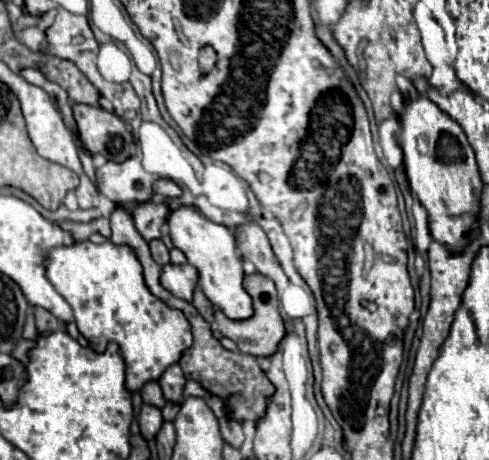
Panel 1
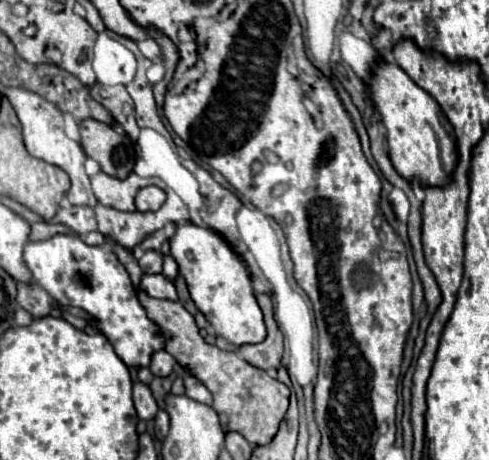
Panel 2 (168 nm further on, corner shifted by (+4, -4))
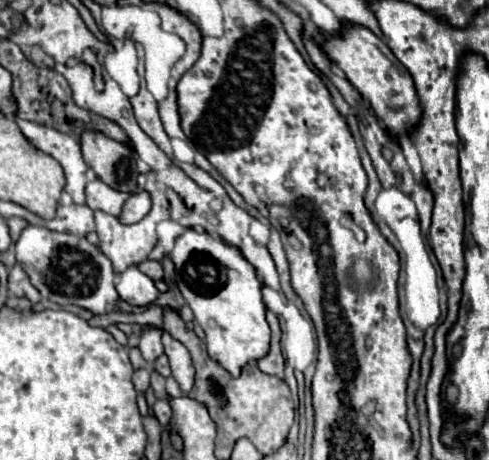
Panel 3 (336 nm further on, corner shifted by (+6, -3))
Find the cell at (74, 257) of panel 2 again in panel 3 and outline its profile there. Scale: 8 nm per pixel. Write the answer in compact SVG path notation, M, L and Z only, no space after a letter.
M29 225L15 243L15 257L29 275L33 287L49 301L57 305L77 305L89 309L93 315L119 311L117 303L121 297L115 289L117 273L113 271L113 263L109 263L103 251L87 239L73 233L57 233L47 227Z

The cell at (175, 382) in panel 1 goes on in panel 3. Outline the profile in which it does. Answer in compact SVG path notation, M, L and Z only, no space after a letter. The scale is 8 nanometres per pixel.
M151 329L151 331L145 331L141 335L139 351L141 351L141 355L145 357L147 363L155 363L155 359L165 353L163 343L161 343L161 333L163 333L161 329Z

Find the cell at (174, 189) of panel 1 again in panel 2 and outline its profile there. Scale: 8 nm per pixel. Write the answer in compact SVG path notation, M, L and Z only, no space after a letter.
M145 186L137 192L135 196L135 206L137 212L155 212L161 208L161 204L165 202L165 192L157 186Z

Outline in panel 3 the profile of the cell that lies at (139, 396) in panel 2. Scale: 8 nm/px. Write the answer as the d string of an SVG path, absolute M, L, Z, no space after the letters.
M137 369L133 373L133 385L135 385L135 391L145 393L149 389L149 371L147 369Z

